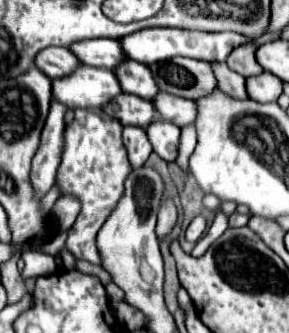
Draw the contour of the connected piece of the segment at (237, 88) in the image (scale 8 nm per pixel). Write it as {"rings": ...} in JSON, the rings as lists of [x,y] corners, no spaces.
{"rings":[[[208,61],[208,63],[210,63],[210,67],[214,71],[214,77],[218,81],[218,89],[222,89],[226,95],[236,97],[236,99],[248,99],[246,79],[242,75],[228,69],[226,63],[220,63],[220,61]]]}

